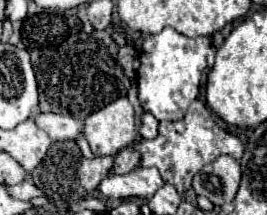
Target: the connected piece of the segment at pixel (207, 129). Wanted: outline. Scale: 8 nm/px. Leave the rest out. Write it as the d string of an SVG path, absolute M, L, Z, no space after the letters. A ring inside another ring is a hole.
M194 100L182 120L160 122L156 138L152 138L152 140L138 138L130 148L140 152L140 166L156 166L164 178L168 172L172 172L172 176L166 178L166 182L170 182L180 194L186 194L190 190L190 182L192 182L194 174L200 172L202 166L214 162L222 154L228 154L228 156L240 160L242 152L244 152L244 142L238 136L220 128L212 120L210 110L200 100Z

